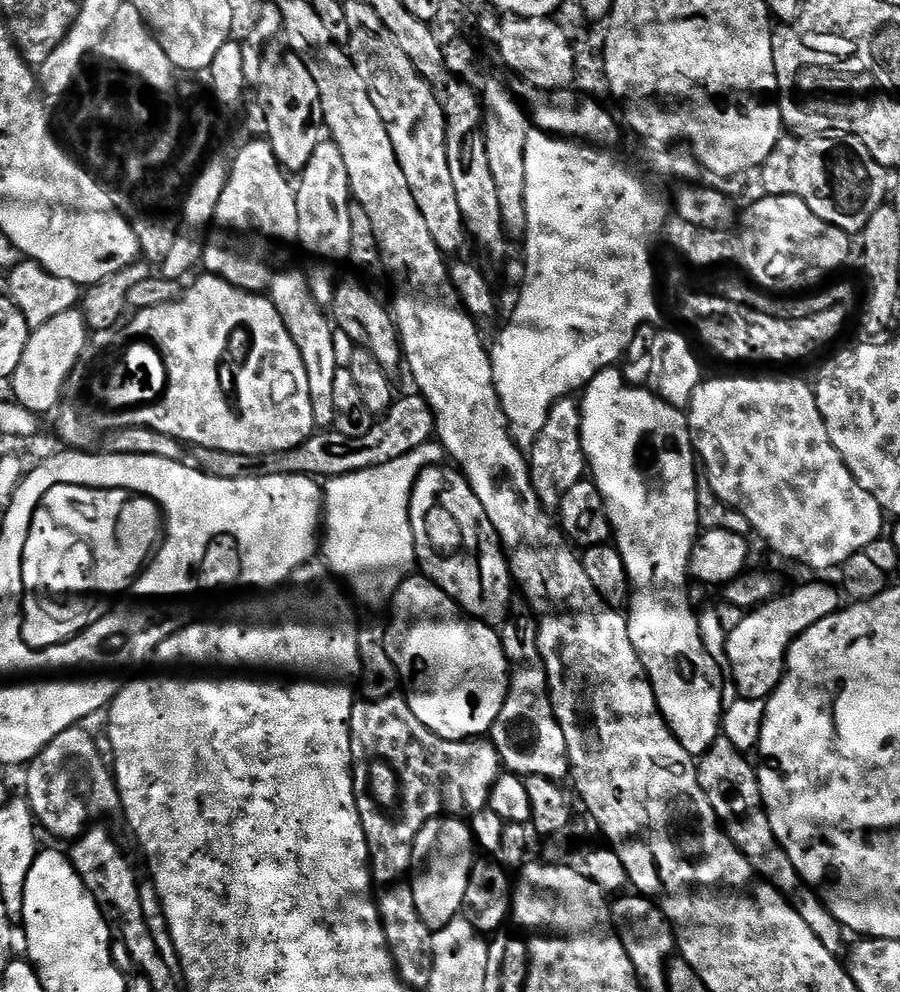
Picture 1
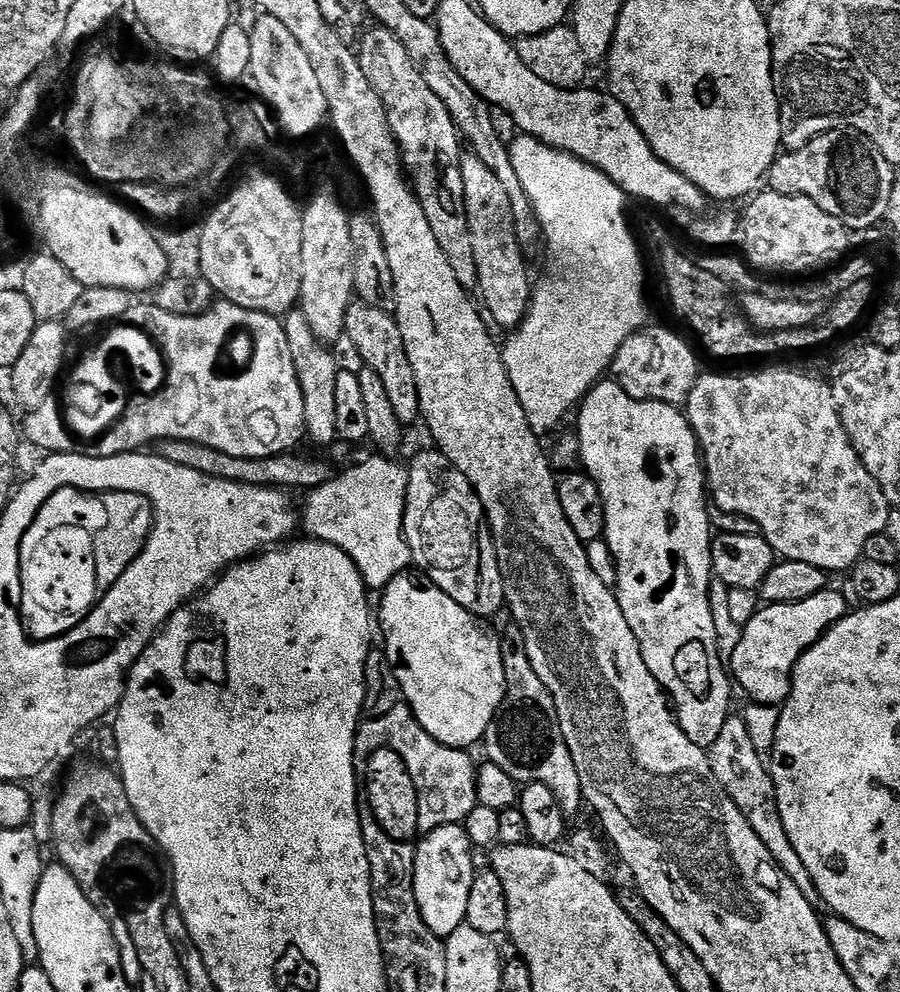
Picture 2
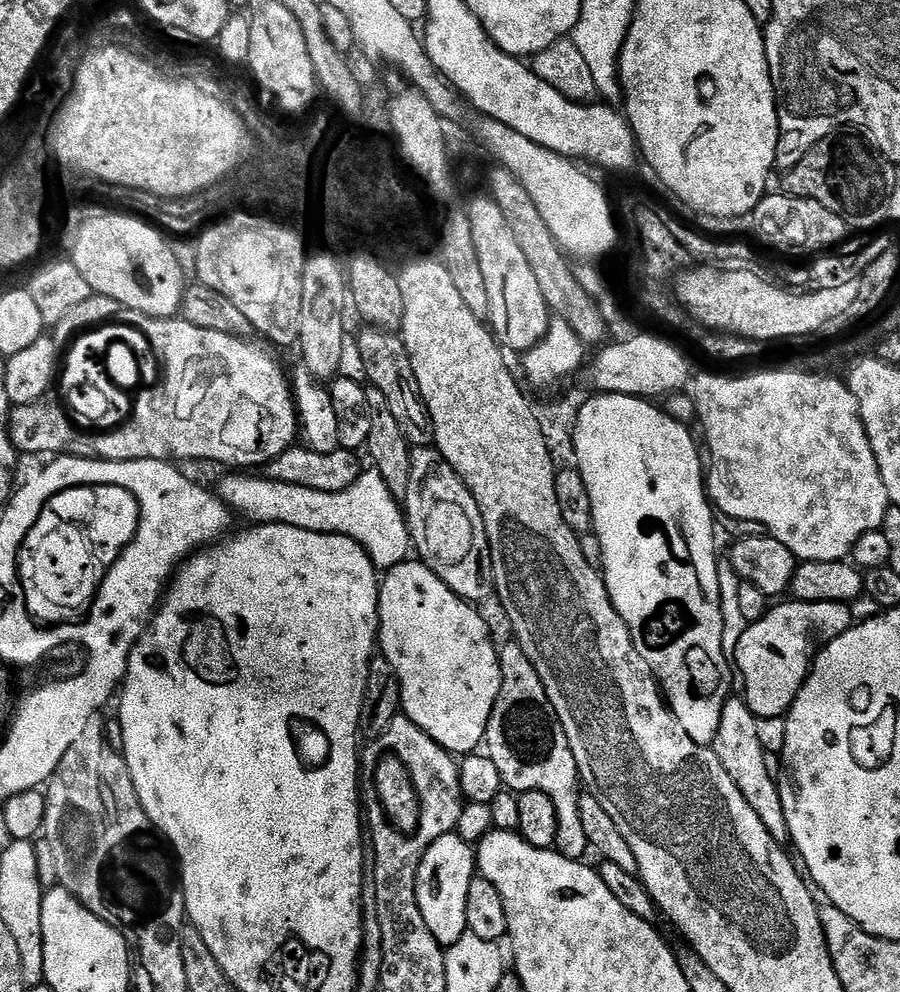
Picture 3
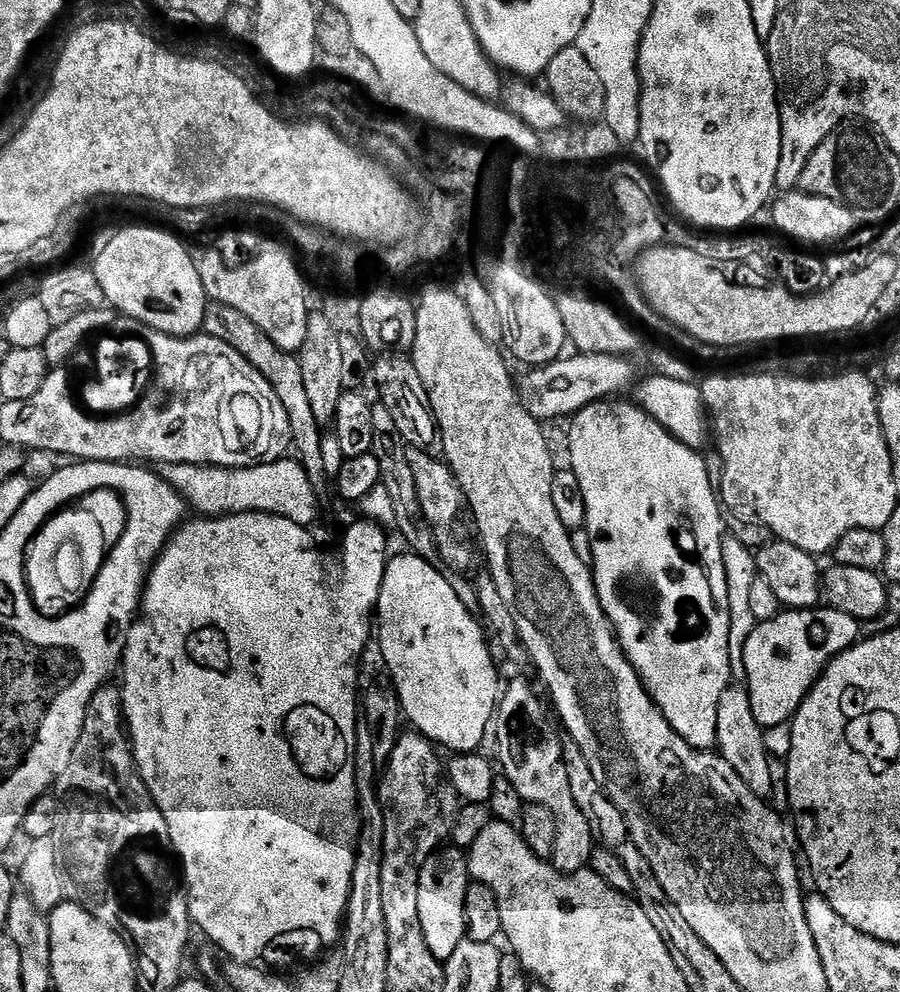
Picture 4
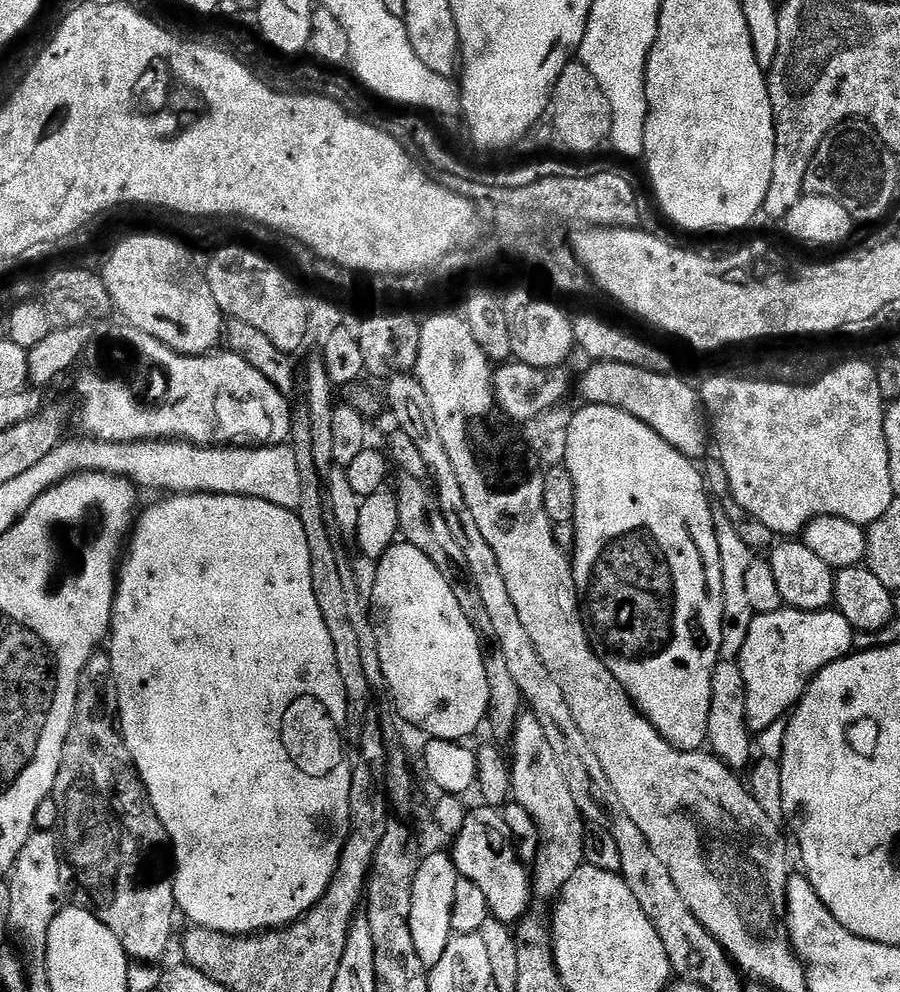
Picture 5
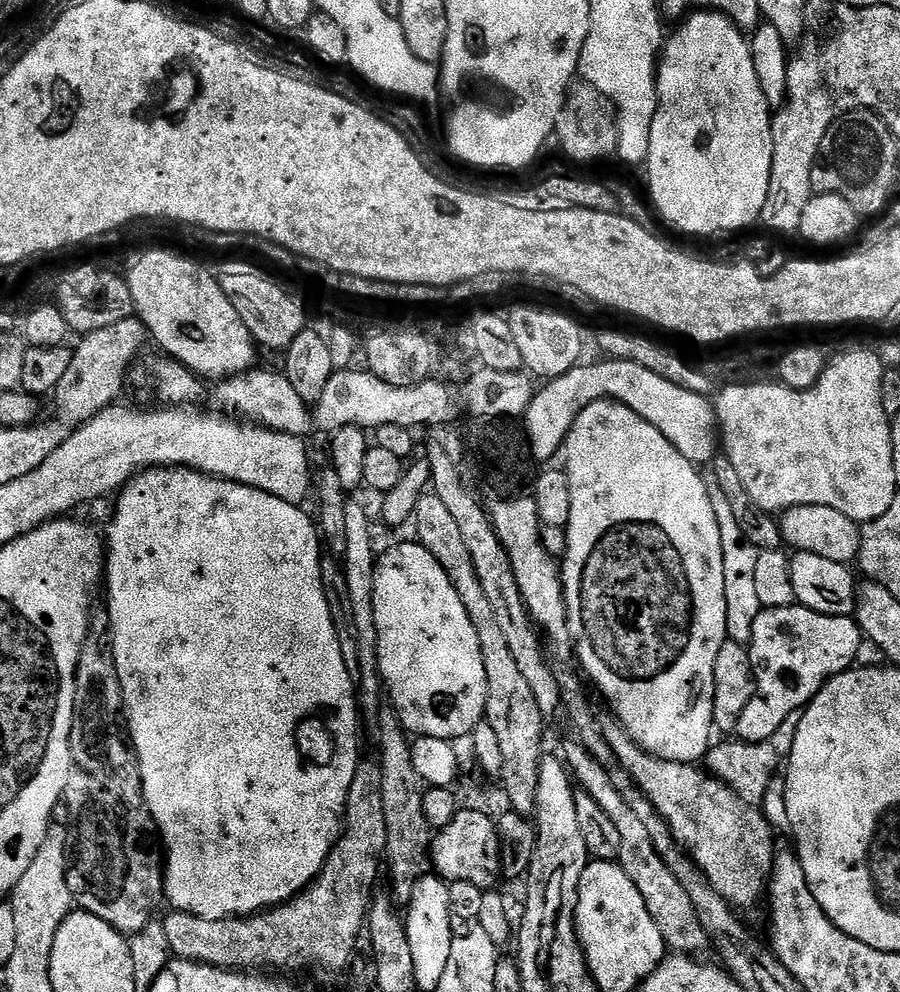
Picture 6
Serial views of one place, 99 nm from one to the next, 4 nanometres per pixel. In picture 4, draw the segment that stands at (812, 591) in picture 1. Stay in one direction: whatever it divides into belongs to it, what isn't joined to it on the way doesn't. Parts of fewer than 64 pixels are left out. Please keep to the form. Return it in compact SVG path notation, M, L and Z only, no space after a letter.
M827 606L784 610L773 620L757 623L744 647L742 676L750 694L750 710L761 728L791 721L828 663L861 639L860 628L861 621Z

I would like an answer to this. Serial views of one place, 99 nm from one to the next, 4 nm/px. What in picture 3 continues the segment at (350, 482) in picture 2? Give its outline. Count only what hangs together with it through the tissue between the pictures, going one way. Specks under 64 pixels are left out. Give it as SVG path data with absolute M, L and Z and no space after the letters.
M364 470L356 484L349 489L337 493L312 490L309 487L291 485L288 482L268 480L263 474L240 474L244 476L228 476L218 487L218 495L233 513L245 516L248 522L256 524L285 524L298 526L311 532L336 532L339 536L349 536L361 544L372 559L372 564L378 570L387 570L405 563L409 559L412 539L408 536L408 521L404 515L401 501L390 494L390 486L382 480L382 474L375 470Z

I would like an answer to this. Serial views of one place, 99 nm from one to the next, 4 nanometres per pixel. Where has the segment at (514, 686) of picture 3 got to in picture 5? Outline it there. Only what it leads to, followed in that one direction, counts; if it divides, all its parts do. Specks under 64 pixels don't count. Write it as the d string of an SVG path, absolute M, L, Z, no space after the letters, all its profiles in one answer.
M532 711L520 713L510 743L514 800L532 815L542 841L540 855L534 861L536 881L532 888L542 899L552 902L560 896L576 876L576 871L585 863L586 821L580 807L574 802L574 794L570 794L570 786L566 786L566 774L562 774L562 766L558 766L558 758L546 738L546 730L542 730L542 725Z

